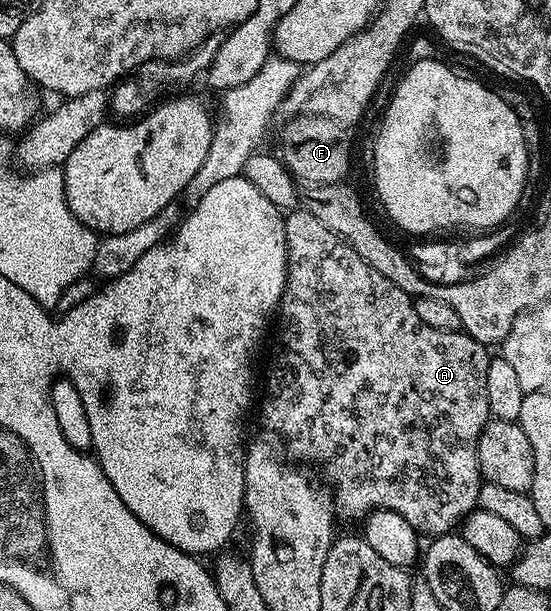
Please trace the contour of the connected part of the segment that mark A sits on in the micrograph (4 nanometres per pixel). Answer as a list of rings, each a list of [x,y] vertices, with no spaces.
[[[307,210],[289,211],[284,216],[284,229],[286,230],[286,246],[288,247],[288,280],[284,284],[284,293],[280,299],[280,307],[278,309],[280,333],[276,336],[276,349],[273,350],[272,361],[268,364],[268,377],[264,380],[264,405],[261,406],[260,412],[264,415],[265,422],[273,428],[269,429],[283,441],[289,453],[297,452],[304,460],[320,460],[321,466],[324,467],[324,476],[329,480],[327,483],[334,493],[335,511],[339,515],[341,512],[344,516],[361,516],[361,518],[364,518],[375,512],[378,508],[385,508],[386,510],[394,510],[394,514],[402,514],[402,518],[406,518],[406,522],[410,522],[410,526],[414,526],[417,533],[425,534],[424,532],[429,532],[427,535],[432,538],[451,533],[455,529],[452,527],[455,524],[457,527],[465,516],[469,516],[471,512],[477,511],[480,503],[482,477],[480,475],[480,467],[478,466],[478,438],[490,419],[490,402],[486,395],[486,370],[488,369],[490,359],[489,349],[485,345],[478,343],[473,336],[469,336],[463,330],[447,332],[446,330],[434,330],[434,326],[426,326],[426,322],[422,322],[422,318],[418,318],[413,297],[409,296],[408,293],[398,286],[394,286],[394,282],[390,282],[390,278],[382,278],[382,274],[378,274],[378,270],[374,270],[374,266],[366,263],[343,238],[331,232],[313,212]]]

